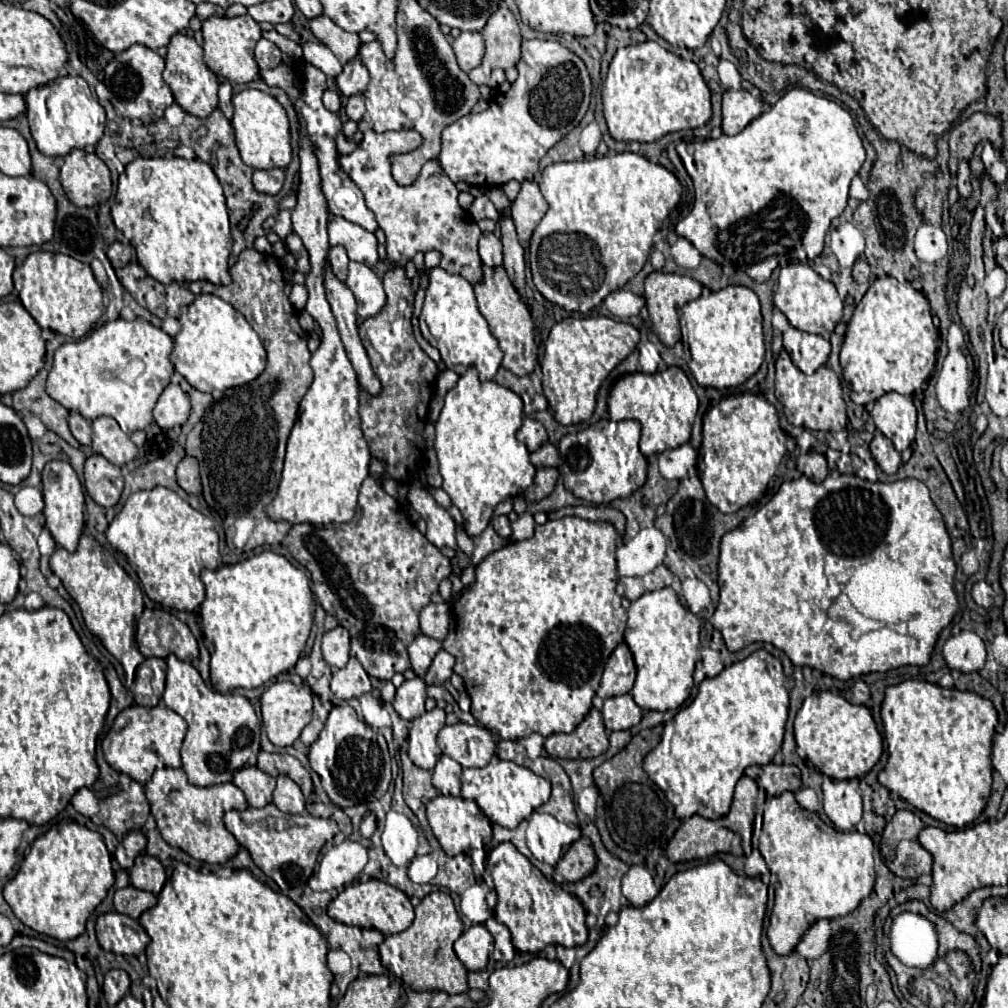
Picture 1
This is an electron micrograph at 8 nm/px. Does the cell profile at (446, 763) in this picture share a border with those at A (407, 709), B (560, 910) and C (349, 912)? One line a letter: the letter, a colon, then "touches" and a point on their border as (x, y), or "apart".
A: apart
B: apart
C: apart

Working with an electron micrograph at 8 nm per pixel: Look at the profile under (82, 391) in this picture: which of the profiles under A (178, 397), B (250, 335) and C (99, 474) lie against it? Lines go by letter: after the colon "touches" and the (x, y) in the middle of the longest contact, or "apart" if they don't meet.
A: touches (158, 400)
B: touches (170, 358)
C: apart

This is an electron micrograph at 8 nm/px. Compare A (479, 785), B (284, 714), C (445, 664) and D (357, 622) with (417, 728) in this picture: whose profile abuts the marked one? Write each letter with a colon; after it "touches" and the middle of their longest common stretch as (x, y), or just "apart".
A: apart
B: apart
C: apart
D: apart

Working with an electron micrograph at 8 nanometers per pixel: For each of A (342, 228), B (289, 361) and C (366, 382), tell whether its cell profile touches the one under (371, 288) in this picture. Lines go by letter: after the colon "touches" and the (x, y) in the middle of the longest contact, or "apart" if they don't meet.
A: touches (362, 263)
B: apart
C: touches (354, 299)

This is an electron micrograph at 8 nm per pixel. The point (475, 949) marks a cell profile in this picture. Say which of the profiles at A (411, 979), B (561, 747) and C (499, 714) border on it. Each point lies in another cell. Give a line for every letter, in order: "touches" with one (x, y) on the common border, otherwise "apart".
A: touches (456, 953)
B: apart
C: apart

